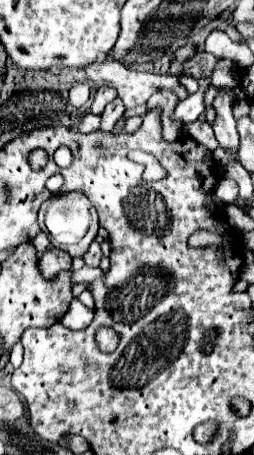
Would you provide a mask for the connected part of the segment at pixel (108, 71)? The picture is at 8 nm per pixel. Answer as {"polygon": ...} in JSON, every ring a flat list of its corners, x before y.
{"polygon":[[112,58,96,62,96,64,88,64,82,70,86,72,86,78,92,80,94,84,114,86,126,108,146,104,154,92,164,90,164,88,174,90,180,100,186,98,186,90,180,86,180,78,172,74,164,76,164,74,134,72]]}

